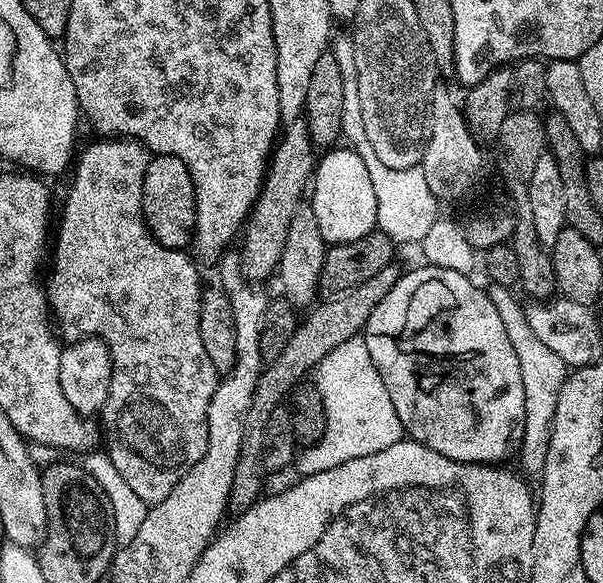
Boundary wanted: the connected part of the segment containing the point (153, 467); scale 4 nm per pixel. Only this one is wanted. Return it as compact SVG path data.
M111 137L109 139L94 139L86 150L76 159L76 168L73 170L74 182L66 193L66 206L62 209L62 222L57 222L56 236L52 241L52 257L54 253L54 266L50 269L50 283L45 286L46 300L50 303L51 314L56 318L57 328L61 336L67 342L78 341L82 337L98 337L108 347L112 355L112 383L108 387L108 399L106 405L100 411L101 428L104 430L104 451L112 459L116 471L124 475L124 483L140 495L148 503L163 501L200 463L204 451L208 447L208 403L212 403L212 395L216 391L220 374L218 368L208 359L204 351L204 343L200 343L200 299L204 282L198 278L199 266L193 260L189 261L187 255L181 249L169 249L164 247L150 234L150 228L146 226L146 220L142 214L142 196L144 195L144 175L148 171L148 163L151 159L151 152L145 145L134 141L130 137Z

